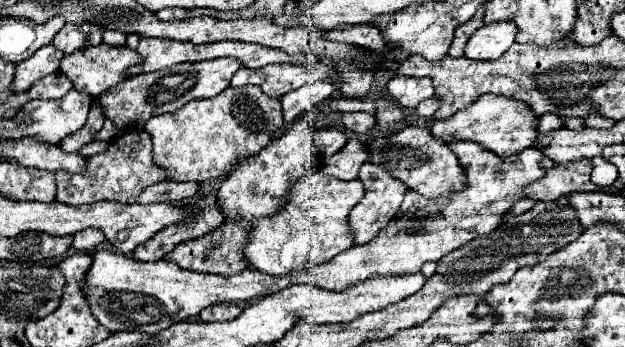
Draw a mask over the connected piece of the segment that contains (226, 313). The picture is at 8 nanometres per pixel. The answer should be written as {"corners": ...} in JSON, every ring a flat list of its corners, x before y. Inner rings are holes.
{"corners":[[217,304,215,306,215,322,233,320,233,318,239,316,239,312,241,312,241,308,237,304,221,304,221,306]]}

